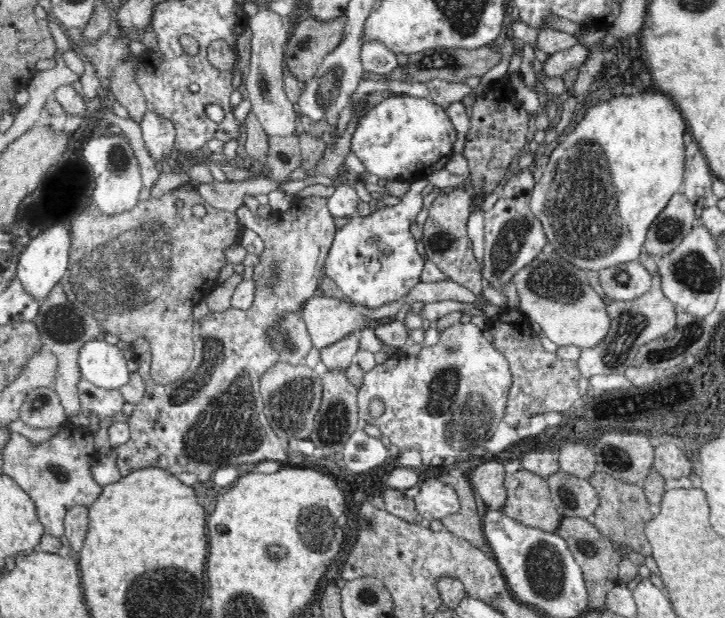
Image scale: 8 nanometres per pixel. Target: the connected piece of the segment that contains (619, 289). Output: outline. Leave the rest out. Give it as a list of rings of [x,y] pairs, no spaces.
[[[626,262],[598,272],[604,294],[614,300],[636,300],[650,286],[650,276],[638,262]]]

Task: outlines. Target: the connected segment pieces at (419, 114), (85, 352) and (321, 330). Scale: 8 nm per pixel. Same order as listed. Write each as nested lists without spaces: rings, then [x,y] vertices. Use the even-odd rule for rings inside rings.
[[[402,93],[378,99],[368,109],[354,129],[350,148],[368,173],[413,183],[442,170],[453,155],[455,142],[455,126],[442,106],[432,101],[430,96],[416,98]]]
[[[103,337],[86,342],[80,348],[78,366],[85,381],[104,389],[119,389],[131,374],[120,348],[108,344]]]
[[[318,293],[304,303],[300,315],[304,324],[306,324],[312,345],[318,350],[322,350],[322,348],[330,346],[330,344],[334,344],[334,342],[338,342],[338,340],[342,340],[342,338],[346,338],[350,334],[358,334],[362,330],[366,330],[366,328],[376,328],[376,325],[380,324],[380,320],[384,320],[384,318],[394,318],[396,313],[403,308],[404,303],[404,300],[400,299],[390,302],[380,309],[371,310],[366,309],[363,305],[347,304],[340,299],[330,298],[322,293]],[[371,320],[373,320],[372,324],[374,325],[365,326],[365,324],[370,324]]]

